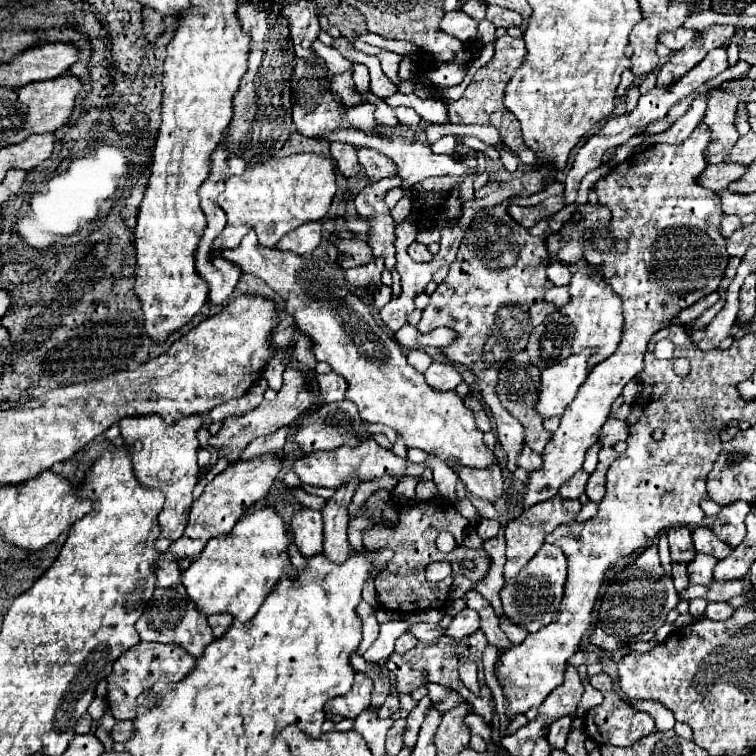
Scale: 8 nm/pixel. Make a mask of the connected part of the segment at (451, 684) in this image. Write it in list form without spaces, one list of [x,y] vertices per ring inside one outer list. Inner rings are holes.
[[[482,630],[474,632],[472,638],[466,638],[466,642],[458,642],[458,644],[452,644],[450,640],[418,642],[412,650],[408,650],[408,652],[404,652],[404,654],[394,652],[394,654],[390,656],[390,660],[386,662],[386,668],[396,674],[396,682],[398,682],[398,690],[400,690],[400,692],[412,692],[414,688],[424,686],[424,672],[428,672],[428,682],[436,682],[436,684],[448,686],[448,688],[456,690],[464,700],[486,700],[486,702],[484,702],[484,704],[486,704],[486,706],[484,706],[486,712],[482,712],[480,716],[490,724],[490,720],[492,720],[492,702],[490,702],[490,700],[492,700],[492,698],[490,698],[490,690],[484,688],[484,672],[482,672],[482,668],[480,668],[480,664],[482,664],[482,652],[484,652],[486,644],[488,644],[488,642],[486,642],[486,636],[482,634]],[[468,660],[474,660],[474,662],[478,664],[478,674],[480,674],[480,678],[482,678],[482,698],[476,696],[476,694],[472,694],[472,692],[462,684],[462,680],[460,680],[460,676],[458,676],[458,668],[460,668],[464,662],[468,662]]]

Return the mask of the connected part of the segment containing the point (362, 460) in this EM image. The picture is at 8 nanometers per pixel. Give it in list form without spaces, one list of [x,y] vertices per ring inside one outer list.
[[[366,440],[360,446],[340,446],[334,450],[314,450],[304,454],[300,460],[294,462],[294,472],[298,478],[306,484],[312,486],[322,486],[322,488],[338,488],[346,478],[358,476],[360,480],[376,480],[382,478],[384,472],[392,472],[394,476],[402,478],[404,474],[414,474],[420,476],[422,470],[428,468],[428,464],[414,464],[410,460],[402,460],[396,454],[392,454],[386,448],[380,448],[374,440]]]

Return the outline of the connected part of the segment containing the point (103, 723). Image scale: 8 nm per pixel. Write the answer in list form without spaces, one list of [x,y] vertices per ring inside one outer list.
[[[106,710],[104,712],[104,716],[100,718],[100,722],[98,722],[98,728],[96,728],[96,738],[104,744],[104,748],[110,752],[112,750],[112,738],[110,738],[110,730],[112,730],[112,726],[116,724],[116,720],[114,720],[114,716],[112,716],[112,712],[110,710]]]

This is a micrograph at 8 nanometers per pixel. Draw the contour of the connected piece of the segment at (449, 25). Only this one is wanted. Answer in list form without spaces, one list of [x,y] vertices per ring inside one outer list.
[[[446,12],[442,22],[440,22],[440,30],[458,38],[460,42],[464,44],[472,44],[476,40],[476,30],[478,30],[478,24],[466,16],[464,12]]]

